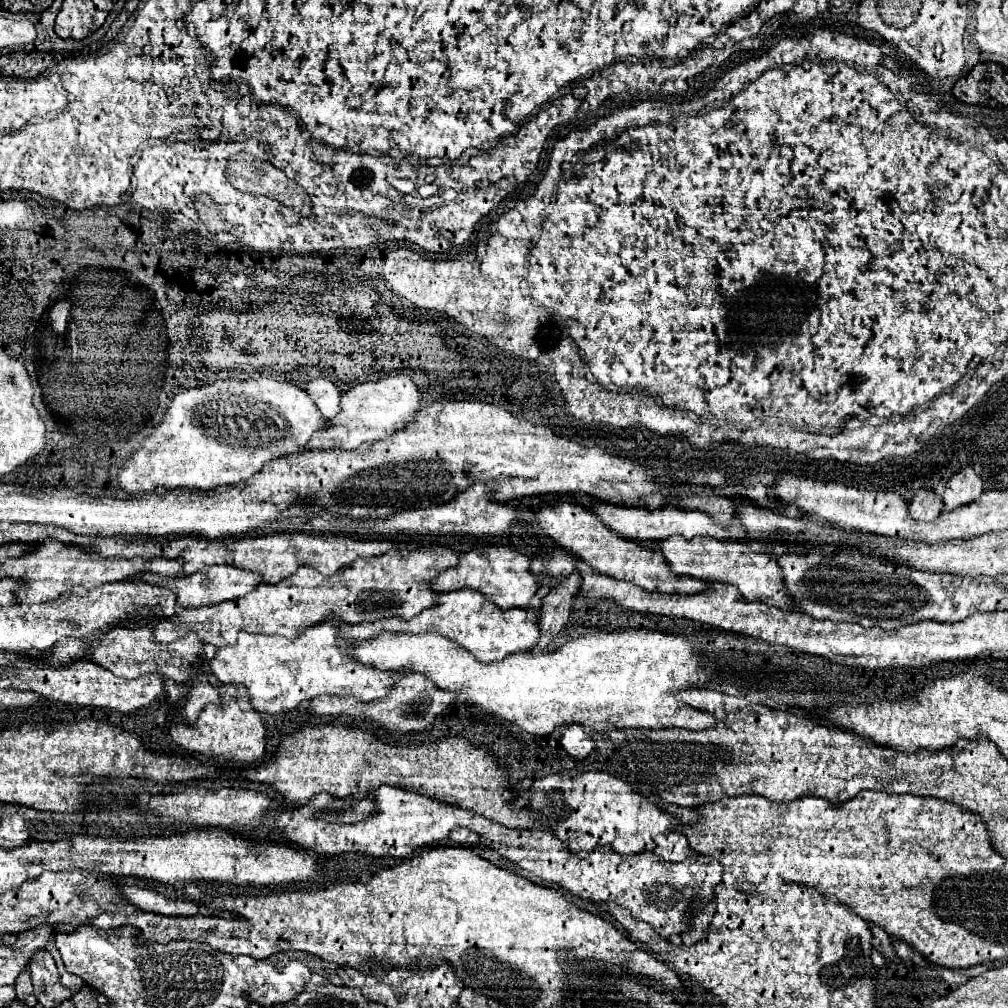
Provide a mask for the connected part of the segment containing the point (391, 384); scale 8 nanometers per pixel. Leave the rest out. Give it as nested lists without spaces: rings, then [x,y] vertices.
[[[389,375],[375,383],[361,383],[341,397],[341,413],[327,421],[325,431],[317,431],[309,439],[307,449],[357,449],[363,443],[387,439],[405,423],[411,423],[421,409],[421,391],[409,375]]]

